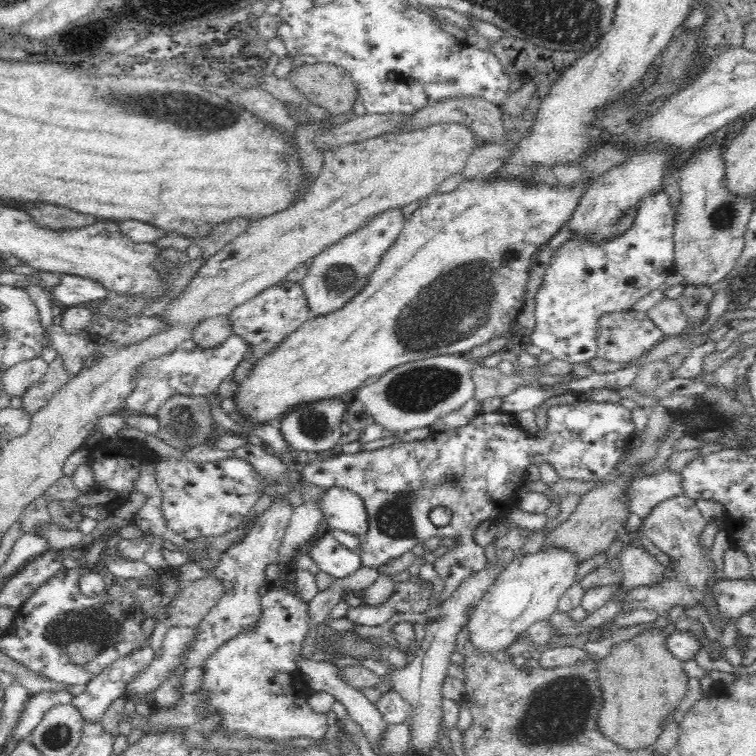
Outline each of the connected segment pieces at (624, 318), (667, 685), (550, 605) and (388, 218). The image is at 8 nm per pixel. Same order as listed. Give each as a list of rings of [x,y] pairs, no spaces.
[[[612,312],[604,314],[598,320],[597,357],[599,360],[612,362],[630,362],[640,358],[646,352],[654,349],[661,341],[666,339],[662,330],[652,322],[647,312]]]
[[[661,628],[648,629],[643,633],[635,635],[630,640],[625,640],[614,645],[610,652],[599,661],[598,681],[600,681],[600,687],[602,687],[602,702],[604,702],[604,706],[602,706],[602,710],[600,710],[600,730],[602,730],[610,740],[614,740],[616,744],[622,746],[625,750],[640,750],[640,748],[652,747],[662,734],[662,730],[673,721],[674,713],[678,710],[684,696],[686,696],[689,687],[689,677],[684,672],[684,666],[682,666],[683,660],[674,657],[672,651],[666,647],[666,638],[668,638],[668,636],[669,634],[664,633]]]
[[[543,546],[536,554],[514,558],[470,614],[467,628],[475,652],[484,654],[509,648],[535,622],[549,619],[557,611],[560,597],[577,583],[574,577],[579,563],[572,553],[558,547]]]
[[[390,208],[372,217],[366,226],[332,243],[312,260],[308,274],[300,283],[308,300],[310,317],[330,315],[362,292],[362,289],[368,285],[370,273],[383,260],[384,252],[396,242],[404,222],[406,220],[403,219],[401,208]]]

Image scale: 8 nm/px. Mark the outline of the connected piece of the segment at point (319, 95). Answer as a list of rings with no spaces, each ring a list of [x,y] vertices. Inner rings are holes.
[[[306,63],[299,66],[296,72],[292,72],[292,76],[289,76],[288,79],[292,85],[305,94],[308,102],[328,109],[332,116],[350,112],[359,94],[356,82],[348,75],[348,72],[345,72],[344,68],[337,64]]]

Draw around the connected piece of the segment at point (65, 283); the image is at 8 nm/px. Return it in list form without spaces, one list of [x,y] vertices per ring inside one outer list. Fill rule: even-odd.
[[[66,274],[58,276],[60,284],[49,290],[52,299],[58,301],[64,308],[104,300],[111,294],[102,284],[92,279]]]

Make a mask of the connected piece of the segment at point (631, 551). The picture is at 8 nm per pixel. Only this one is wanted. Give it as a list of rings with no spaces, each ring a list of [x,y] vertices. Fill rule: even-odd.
[[[624,546],[619,556],[623,568],[621,586],[626,590],[638,586],[652,586],[664,578],[664,566],[650,556],[645,548]]]

